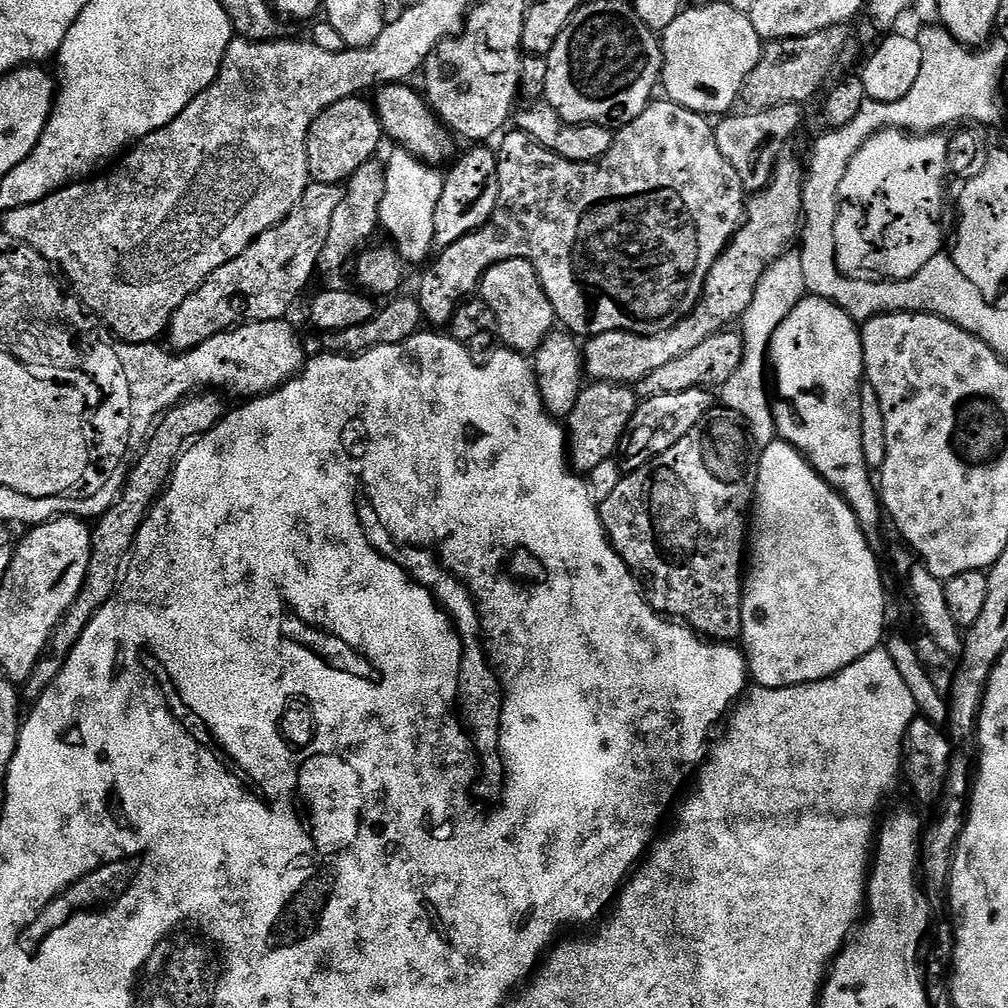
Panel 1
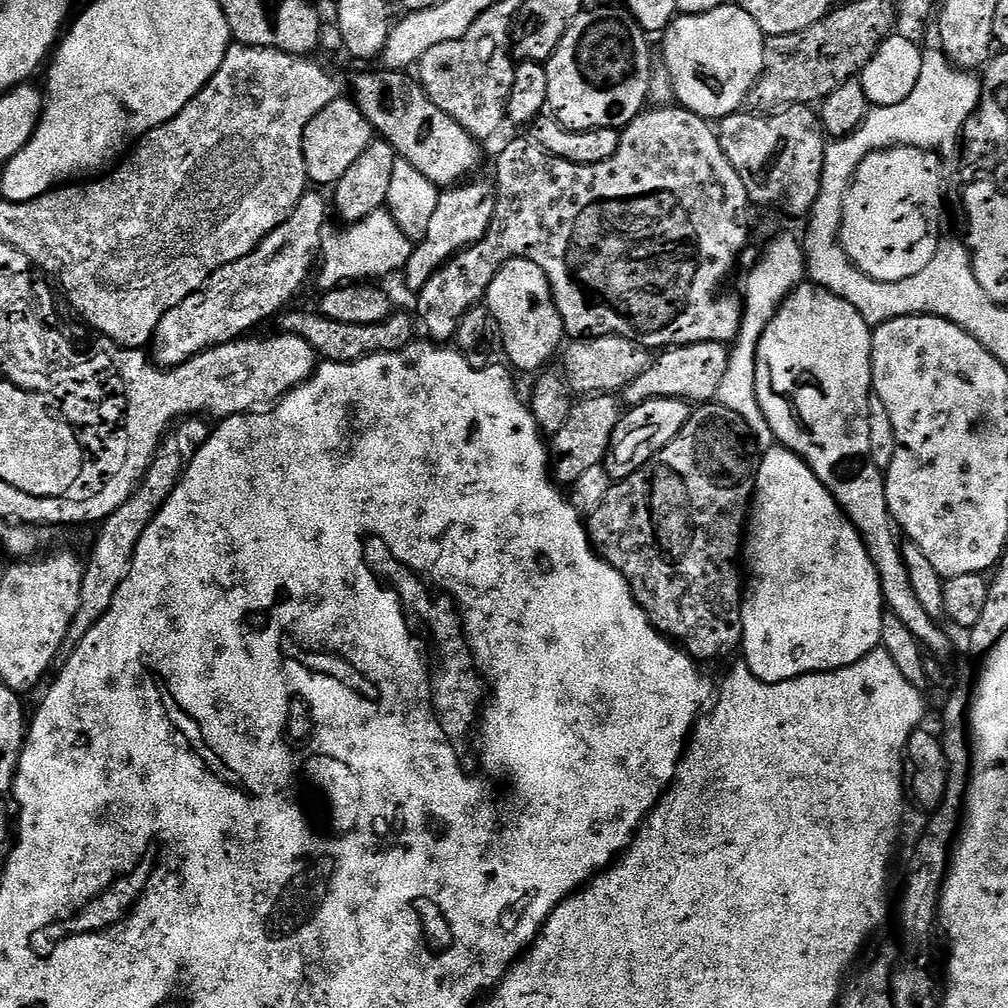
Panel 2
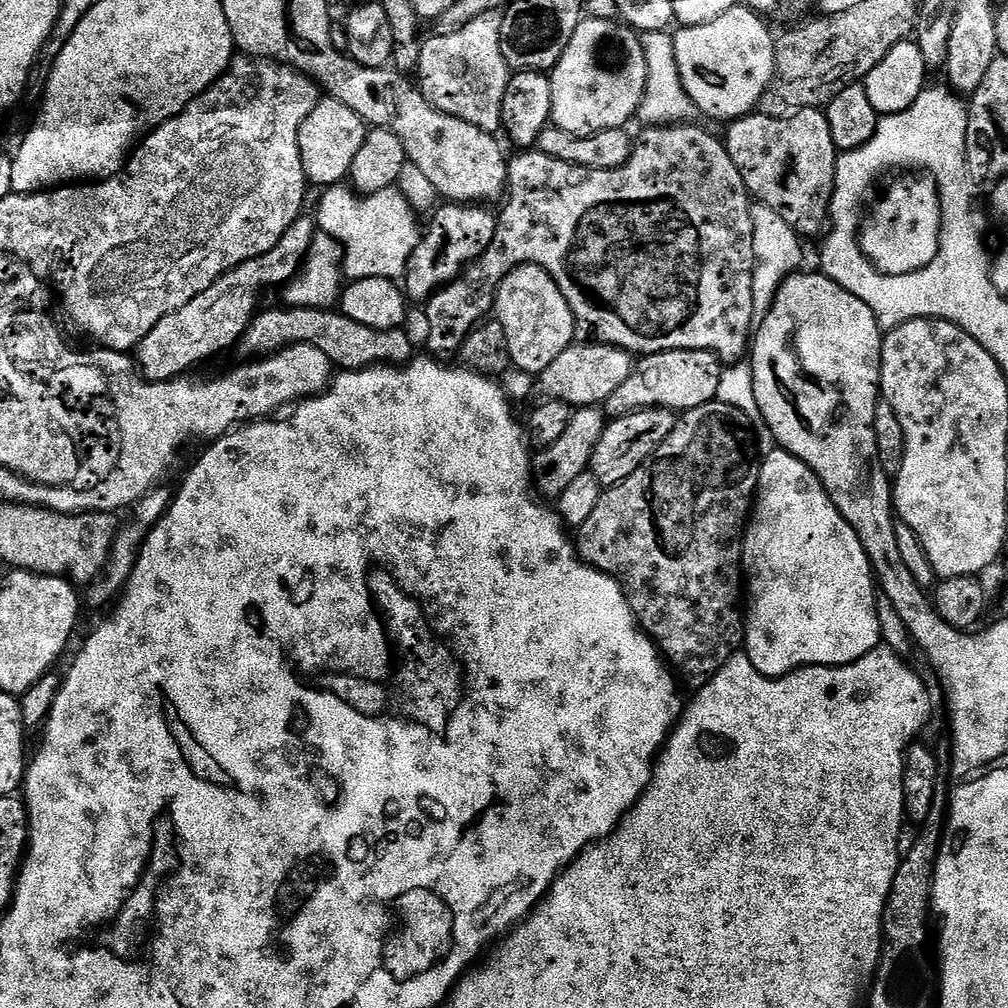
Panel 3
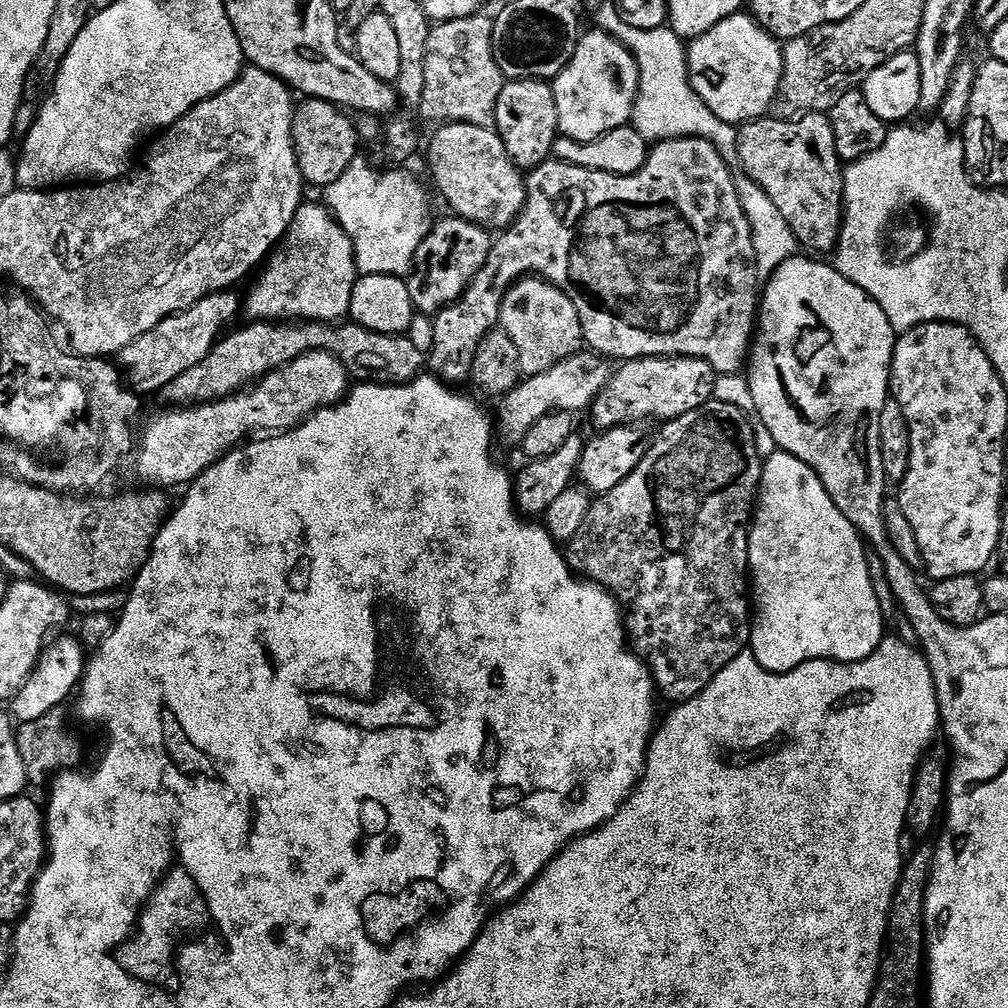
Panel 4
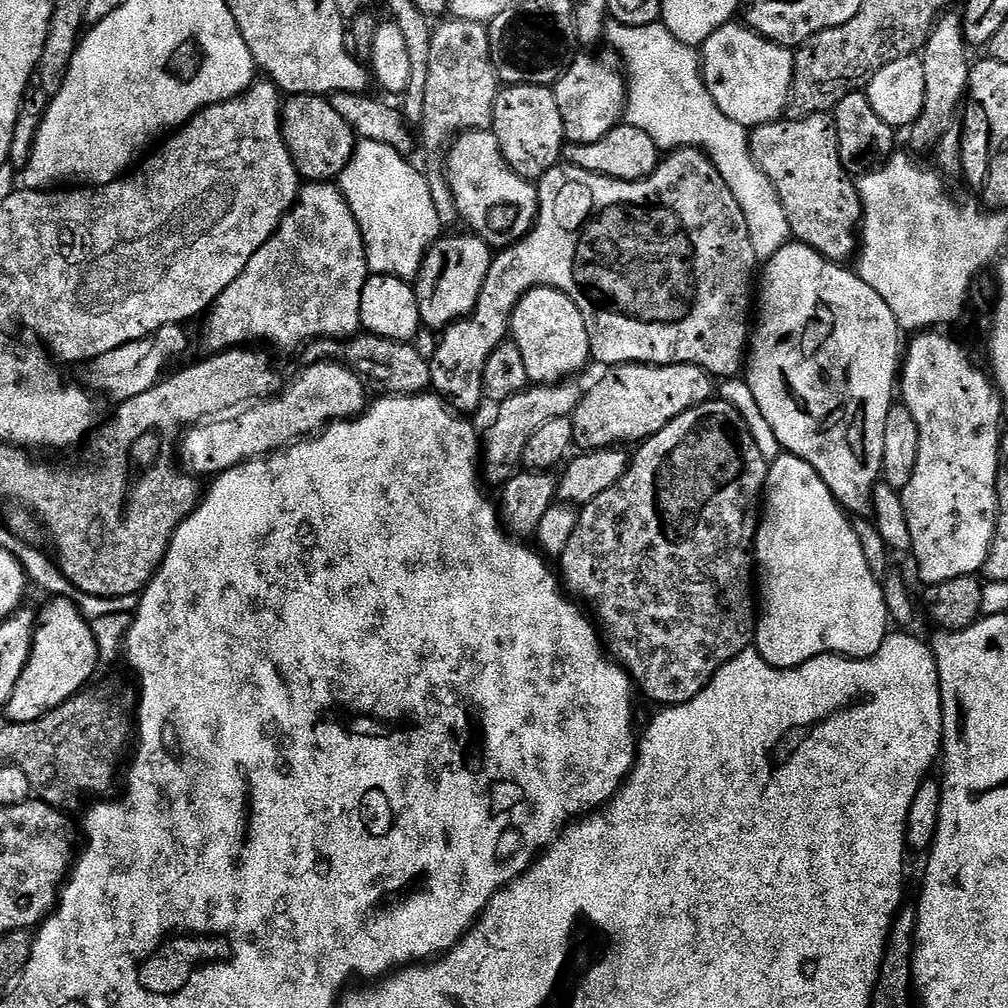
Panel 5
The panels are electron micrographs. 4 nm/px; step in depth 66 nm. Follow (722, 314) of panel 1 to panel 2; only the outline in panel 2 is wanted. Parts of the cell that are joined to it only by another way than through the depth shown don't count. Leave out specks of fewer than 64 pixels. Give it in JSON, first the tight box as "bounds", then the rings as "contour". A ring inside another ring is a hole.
{"bounds":[562,336,654,398],"contour":[[[589,336],[586,340],[572,340],[563,349],[563,356],[562,375],[573,393],[584,398],[597,394],[623,393],[624,388],[630,386],[630,382],[634,382],[642,370],[651,366],[654,359],[649,349],[621,336]]]}

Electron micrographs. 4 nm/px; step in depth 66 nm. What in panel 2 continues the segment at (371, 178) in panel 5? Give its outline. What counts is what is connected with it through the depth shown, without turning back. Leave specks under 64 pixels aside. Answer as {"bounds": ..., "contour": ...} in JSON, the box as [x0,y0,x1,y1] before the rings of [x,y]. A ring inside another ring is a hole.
{"bounds":[320,212,414,289],"contour":[[[375,212],[370,214],[370,218],[347,225],[343,230],[345,232],[335,232],[332,226],[325,227],[324,236],[320,239],[322,264],[324,260],[324,273],[320,276],[321,289],[344,286],[349,282],[372,282],[377,279],[375,276],[399,273],[408,264],[414,244],[396,225],[391,212]]]}

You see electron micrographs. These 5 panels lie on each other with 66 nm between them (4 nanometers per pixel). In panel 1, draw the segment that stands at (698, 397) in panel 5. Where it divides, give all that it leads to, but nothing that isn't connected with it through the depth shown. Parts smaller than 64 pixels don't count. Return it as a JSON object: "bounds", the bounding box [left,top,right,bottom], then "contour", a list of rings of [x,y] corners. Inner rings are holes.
{"bounds":[634,331,744,400],"contour":[[[722,331],[717,336],[706,338],[706,342],[694,346],[694,350],[682,354],[682,358],[674,358],[674,362],[654,370],[654,374],[646,374],[646,378],[642,378],[639,384],[635,385],[634,391],[637,397],[649,400],[662,394],[678,394],[695,388],[719,389],[734,376],[738,366],[742,366],[743,353],[744,337],[739,331]]]}

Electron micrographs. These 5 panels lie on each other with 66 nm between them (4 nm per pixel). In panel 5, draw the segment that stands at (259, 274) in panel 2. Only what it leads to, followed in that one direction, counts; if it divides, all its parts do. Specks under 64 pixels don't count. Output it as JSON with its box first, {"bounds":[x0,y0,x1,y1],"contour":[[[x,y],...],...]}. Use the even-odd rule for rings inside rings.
{"bounds":[90,324,188,402],"contour":[[[179,324],[162,326],[146,338],[126,342],[126,346],[110,350],[110,354],[102,354],[90,364],[93,386],[98,391],[105,392],[113,402],[138,398],[138,394],[146,394],[146,390],[150,390],[157,382],[164,379],[169,369],[177,363],[175,360],[187,350],[188,330]]]}

